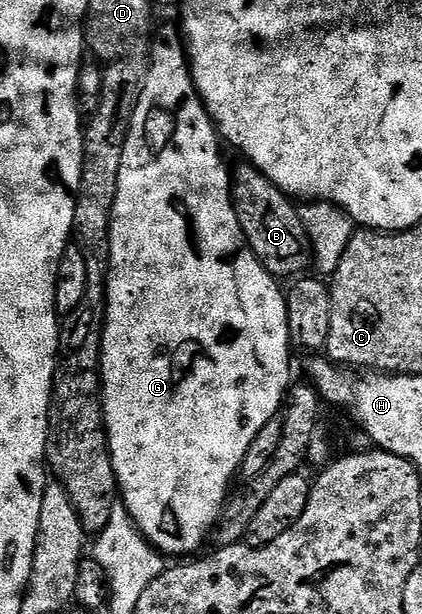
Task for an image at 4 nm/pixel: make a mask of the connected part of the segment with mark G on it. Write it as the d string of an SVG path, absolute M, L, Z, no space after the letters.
M178 32L163 33L160 37L158 34L151 43L151 66L147 68L147 74L143 80L143 86L131 116L131 126L125 139L125 151L121 155L121 171L117 179L117 199L113 203L113 211L111 212L111 258L107 261L107 322L103 325L103 353L99 356L99 367L101 370L101 392L103 394L103 424L107 427L107 450L111 452L113 471L119 484L118 496L121 498L123 506L129 511L133 523L143 532L143 538L168 558L179 557L175 559L187 559L192 555L198 554L195 552L202 547L203 540L206 542L210 538L212 529L215 528L219 521L223 504L225 504L229 494L232 492L233 484L231 485L231 480L236 480L239 477L239 469L243 465L243 460L253 443L253 439L257 439L257 431L261 431L261 427L265 427L269 422L276 420L277 414L284 408L285 398L293 381L293 378L291 378L293 346L289 335L289 323L287 322L287 298L284 290L282 288L279 290L280 282L271 276L271 272L259 262L257 255L253 255L253 251L247 245L245 235L241 231L241 223L237 219L235 204L231 201L232 174L229 172L229 165L227 169L226 163L223 162L223 153L219 150L219 145L221 146L221 138L216 130L215 123L211 120L211 116L207 114L207 108L203 106L203 100L199 98L199 92L195 89L195 81L191 78L191 66L187 60L187 50L182 36Z

